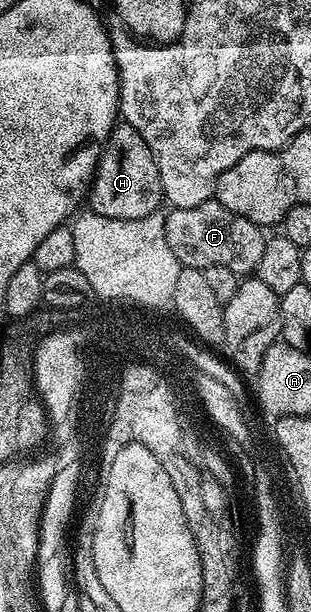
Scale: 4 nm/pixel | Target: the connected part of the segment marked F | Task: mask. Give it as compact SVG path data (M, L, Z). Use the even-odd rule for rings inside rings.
M215 199L198 207L172 209L164 218L164 226L170 251L174 251L181 266L189 269L230 267L237 275L252 275L262 259L265 230L242 215L234 215L234 211L222 207Z

